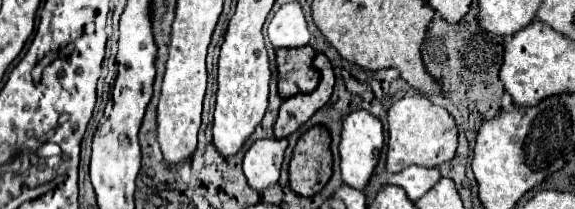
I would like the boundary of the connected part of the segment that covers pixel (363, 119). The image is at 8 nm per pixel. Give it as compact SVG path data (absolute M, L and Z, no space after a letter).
M368 110L350 112L342 120L342 132L340 132L340 170L342 170L344 184L362 190L374 172L382 146L384 146L384 134L382 134L380 120L372 116Z

